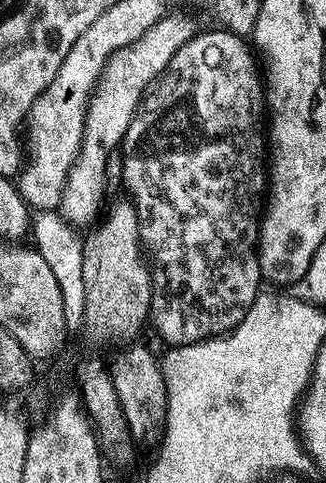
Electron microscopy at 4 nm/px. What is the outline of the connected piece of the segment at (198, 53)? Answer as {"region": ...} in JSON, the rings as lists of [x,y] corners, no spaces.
{"region":[[[225,29],[215,30],[199,30],[198,34],[192,37],[192,41],[176,49],[176,57],[172,57],[164,74],[151,86],[139,103],[138,111],[132,117],[128,133],[122,138],[120,146],[123,155],[122,179],[125,188],[130,189],[133,205],[138,210],[138,228],[142,234],[142,244],[152,259],[154,254],[155,259],[152,263],[154,296],[150,302],[152,323],[155,323],[174,345],[195,343],[230,331],[242,320],[244,313],[248,313],[252,301],[259,295],[264,283],[258,260],[258,229],[264,214],[264,196],[268,191],[268,135],[264,130],[264,79],[260,74],[259,64],[243,36],[234,35]]]}

